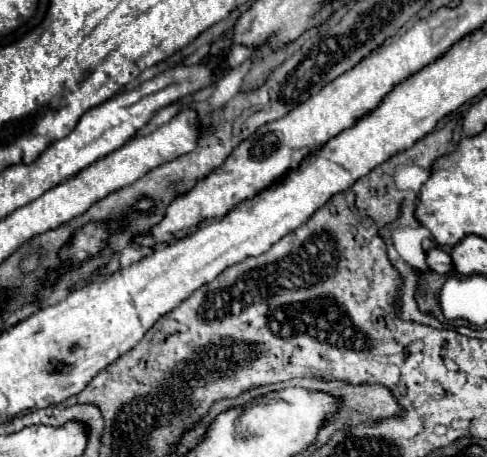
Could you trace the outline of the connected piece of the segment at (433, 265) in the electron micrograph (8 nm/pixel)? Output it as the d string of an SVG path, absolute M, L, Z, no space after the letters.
M433 248L427 252L427 264L437 274L449 274L455 270L455 266L451 264L451 256L441 248Z

